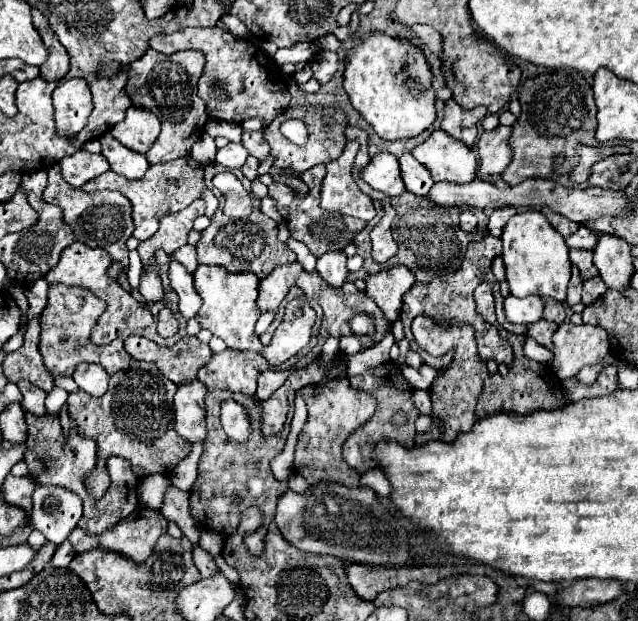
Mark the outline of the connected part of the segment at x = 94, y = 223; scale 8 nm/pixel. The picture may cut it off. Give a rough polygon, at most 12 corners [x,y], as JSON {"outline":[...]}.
{"outline":[[49,171],[47,203],[77,241],[109,251],[127,271],[131,203],[119,191],[73,189]]}

